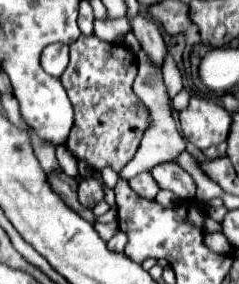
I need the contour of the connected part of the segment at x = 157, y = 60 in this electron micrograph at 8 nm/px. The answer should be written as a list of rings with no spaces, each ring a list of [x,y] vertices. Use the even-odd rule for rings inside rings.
[[[137,16],[133,22],[133,32],[143,48],[143,52],[151,58],[151,64],[153,66],[163,66],[163,58],[167,54],[167,48],[165,48],[165,42],[163,42],[163,36],[161,36],[161,28],[155,20],[151,18],[145,18],[145,16]]]

